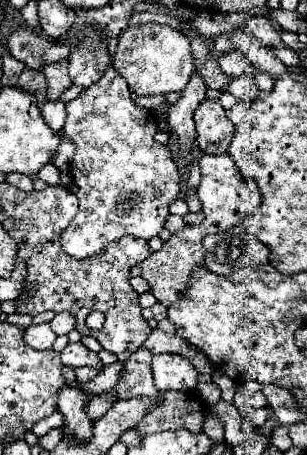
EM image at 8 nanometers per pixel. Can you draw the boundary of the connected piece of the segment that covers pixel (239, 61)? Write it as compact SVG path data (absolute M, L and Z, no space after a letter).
M234 50L234 52L228 52L228 54L222 54L218 56L218 64L222 68L222 72L226 76L242 76L252 64L248 62L248 58L242 54L242 50Z

